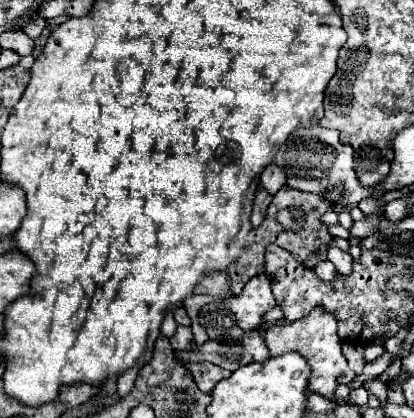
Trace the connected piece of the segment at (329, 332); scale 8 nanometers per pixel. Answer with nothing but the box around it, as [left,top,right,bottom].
[264,307,356,399]

